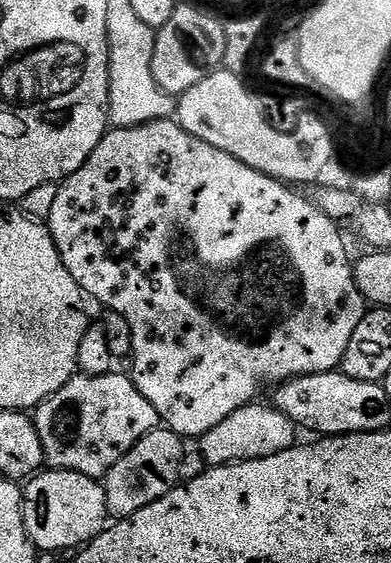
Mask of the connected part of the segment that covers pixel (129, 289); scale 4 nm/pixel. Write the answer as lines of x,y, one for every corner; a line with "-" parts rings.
173,118
107,130
100,145
92,149
84,165
63,179
59,186
48,226
64,261
64,269
72,273
76,285
89,298
91,295
96,302
103,303
101,306
105,310
118,311
120,317
128,321
128,329
132,329
132,378
136,389
148,397
159,420
169,430
181,435
183,440
194,441
208,433
208,429
216,429
224,417
232,417
236,409
255,402
256,397
261,396
258,394
262,387
269,383
281,385
287,379
301,375
319,375
325,371
339,370
344,353
348,353
348,341
352,341
356,325
360,325
362,316
368,310
368,304
354,280
352,259
346,256
346,243
338,232
339,224
326,216
317,202
310,200
309,203
294,191
297,190
282,180
236,161
236,157
200,141
200,137
192,137
192,133
185,131

